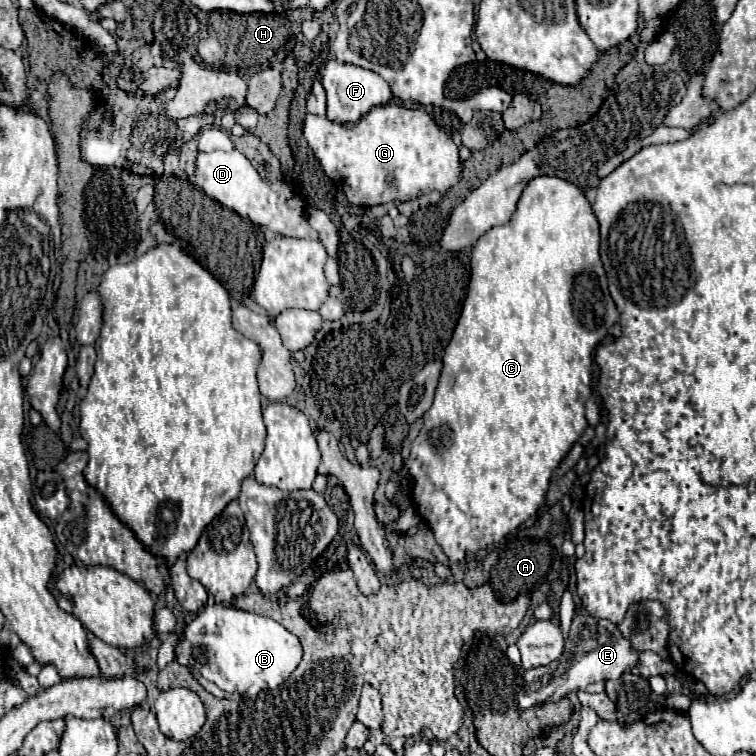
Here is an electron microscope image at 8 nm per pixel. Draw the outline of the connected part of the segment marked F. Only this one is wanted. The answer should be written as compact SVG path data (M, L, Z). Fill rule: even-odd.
M328 60L322 70L322 86L328 94L328 120L338 124L354 124L374 106L388 104L392 100L390 86L376 72L358 68L352 64L342 64L338 60Z

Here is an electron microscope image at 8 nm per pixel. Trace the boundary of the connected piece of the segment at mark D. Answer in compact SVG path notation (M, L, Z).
M238 150L232 152L200 152L196 160L196 186L204 190L210 198L218 200L222 206L234 210L238 216L252 220L258 226L272 230L274 234L318 240L318 232L304 218L304 200L302 196L284 180L268 182L264 180L252 162Z

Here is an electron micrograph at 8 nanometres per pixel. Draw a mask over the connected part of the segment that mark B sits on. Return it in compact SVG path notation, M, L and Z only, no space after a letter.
M214 604L204 606L184 628L184 638L180 638L176 648L176 660L188 666L216 698L240 694L255 700L260 691L276 689L294 672L302 660L302 644L298 636L272 618Z

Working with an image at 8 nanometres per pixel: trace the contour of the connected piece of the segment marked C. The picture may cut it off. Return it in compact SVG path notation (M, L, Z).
M538 176L530 180L530 184L524 188L520 196L520 202L512 220L504 226L490 228L472 248L472 276L470 276L468 296L464 300L460 320L456 324L456 330L444 354L444 368L442 368L442 376L436 388L434 404L424 414L424 426L420 434L416 436L416 440L412 442L410 458L406 460L408 472L414 479L413 504L421 519L428 522L430 530L434 532L436 542L440 544L442 552L448 556L450 562L458 562L466 566L466 554L476 554L488 544L502 540L510 530L518 528L522 522L534 516L546 500L552 472L558 468L562 458L570 452L574 442L588 428L588 422L584 418L584 402L590 396L592 352L596 350L600 340L608 334L608 328L618 320L618 310L608 292L606 274L600 262L598 248L600 248L598 220L586 196L582 194L578 186L560 178L550 178L550 176Z

